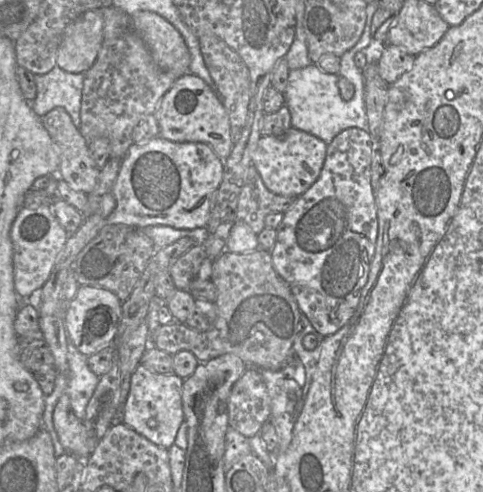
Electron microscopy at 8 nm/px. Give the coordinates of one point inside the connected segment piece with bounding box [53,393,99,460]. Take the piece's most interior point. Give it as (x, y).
(77, 438)

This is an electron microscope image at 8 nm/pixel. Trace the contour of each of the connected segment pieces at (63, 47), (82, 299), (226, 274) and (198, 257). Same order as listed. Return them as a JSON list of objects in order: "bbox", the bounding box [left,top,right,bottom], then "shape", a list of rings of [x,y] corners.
[{"bbox":[57,10,103,74],"shape":[[[103,10],[87,11],[66,27],[57,52],[57,67],[84,74],[93,66],[102,44]]]},{"bbox":[65,286,122,356],"shape":[[[80,286],[66,311],[65,327],[69,341],[86,356],[113,344],[118,334],[121,313],[122,302],[113,292],[103,288]]]},{"bbox":[151,249,302,371],"shape":[[[261,249],[246,253],[225,251],[213,261],[210,280],[217,289],[215,301],[217,320],[213,328],[206,332],[200,332],[177,321],[160,325],[151,336],[151,346],[171,355],[182,350],[190,351],[200,363],[224,354],[235,354],[248,366],[258,366],[272,371],[284,368],[290,362],[294,340],[301,330],[302,312],[288,283],[274,269],[270,252]]]},{"bbox":[169,245,208,290],"shape":[[[195,245],[180,256],[169,269],[174,286],[179,290],[188,290],[197,276],[201,264],[208,257],[204,246]]]}]

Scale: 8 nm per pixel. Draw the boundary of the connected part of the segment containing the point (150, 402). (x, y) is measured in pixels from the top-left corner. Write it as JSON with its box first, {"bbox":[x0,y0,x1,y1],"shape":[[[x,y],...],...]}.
{"bbox":[122,364,184,449],"shape":[[[140,364],[131,376],[129,393],[123,406],[122,423],[158,446],[166,449],[171,447],[184,423],[183,381],[176,374],[159,374]]]}

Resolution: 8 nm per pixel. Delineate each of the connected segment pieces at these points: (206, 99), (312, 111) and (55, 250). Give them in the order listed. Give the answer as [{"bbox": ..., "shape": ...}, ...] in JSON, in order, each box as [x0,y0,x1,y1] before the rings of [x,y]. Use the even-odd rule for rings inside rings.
[{"bbox":[154,73,234,161],"shape":[[[186,73],[176,79],[165,93],[154,113],[159,125],[159,136],[173,142],[208,144],[224,161],[231,153],[234,141],[231,136],[229,115],[210,87],[198,76]]]},{"bbox":[284,49,369,145],"shape":[[[350,49],[340,57],[338,73],[321,71],[316,64],[289,71],[288,84],[284,92],[285,105],[288,107],[293,128],[310,133],[327,145],[347,128],[361,128],[369,132],[369,123],[365,104],[365,80],[362,70],[354,61],[355,49]],[[346,79],[355,88],[355,95],[345,101],[340,95],[339,81]]]},{"bbox":[10,205,69,299],"shape":[[[42,205],[37,208],[22,207],[12,224],[10,237],[13,244],[14,287],[20,299],[28,299],[48,281],[69,234],[60,225],[52,207]]]}]

